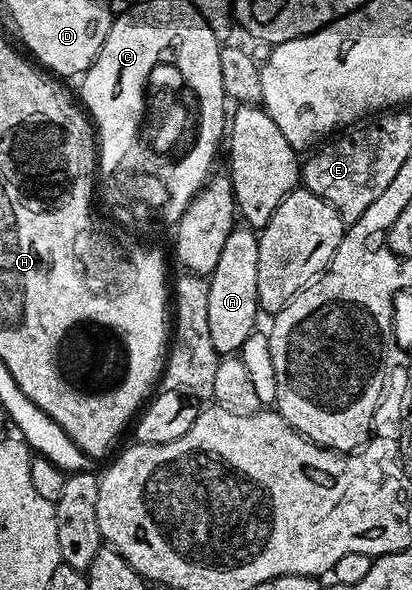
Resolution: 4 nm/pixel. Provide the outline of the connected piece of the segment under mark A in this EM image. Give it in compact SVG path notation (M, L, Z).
M235 225L224 241L220 261L208 276L208 333L212 333L212 345L216 345L219 356L230 357L241 352L244 341L256 330L254 323L260 316L256 281L260 265L260 249L255 228Z

